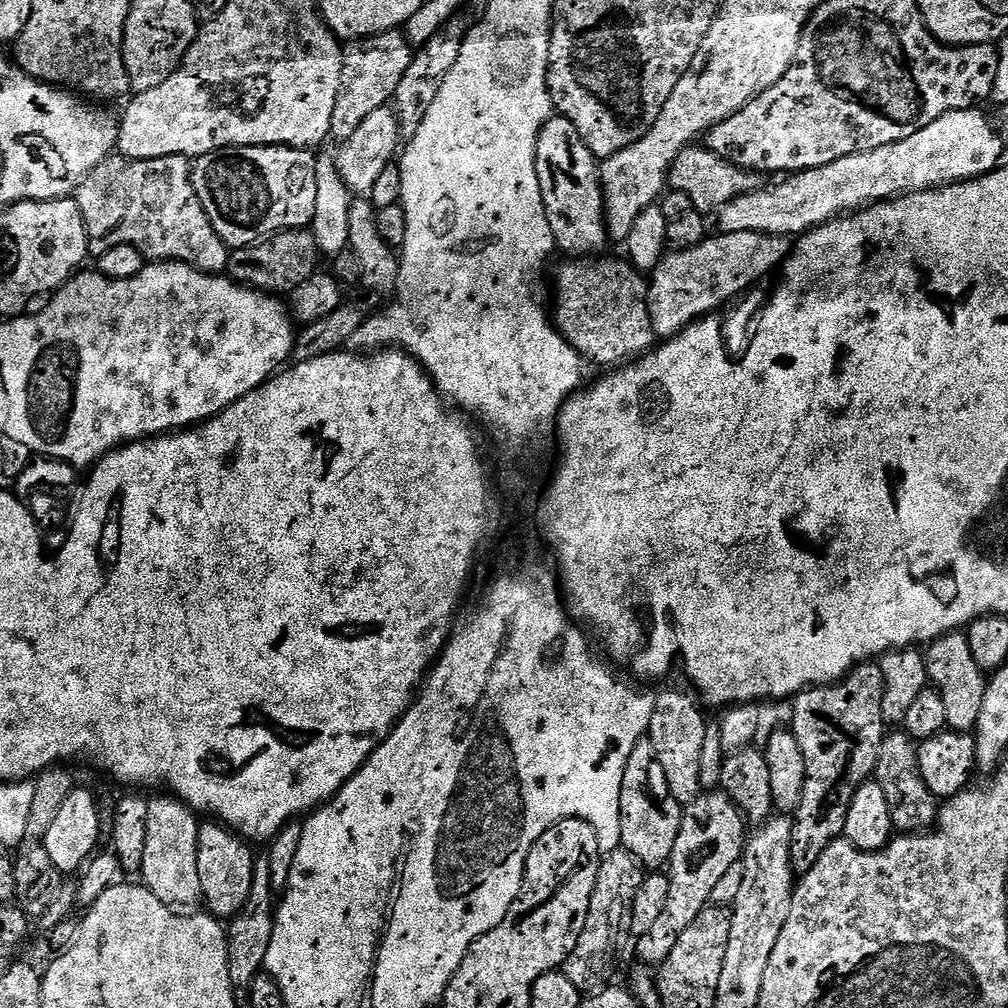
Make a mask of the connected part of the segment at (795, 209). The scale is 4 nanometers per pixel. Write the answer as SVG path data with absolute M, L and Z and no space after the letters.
M983 107L944 112L934 118L930 126L922 126L922 130L910 134L910 138L859 152L856 157L838 158L838 162L826 166L808 168L781 179L784 180L781 184L772 184L757 192L733 195L719 210L719 231L761 232L773 238L796 238L841 214L857 211L856 196L864 200L860 202L895 200L897 196L907 196L910 192L925 192L927 188L987 176L1001 167L1004 144L980 108Z

